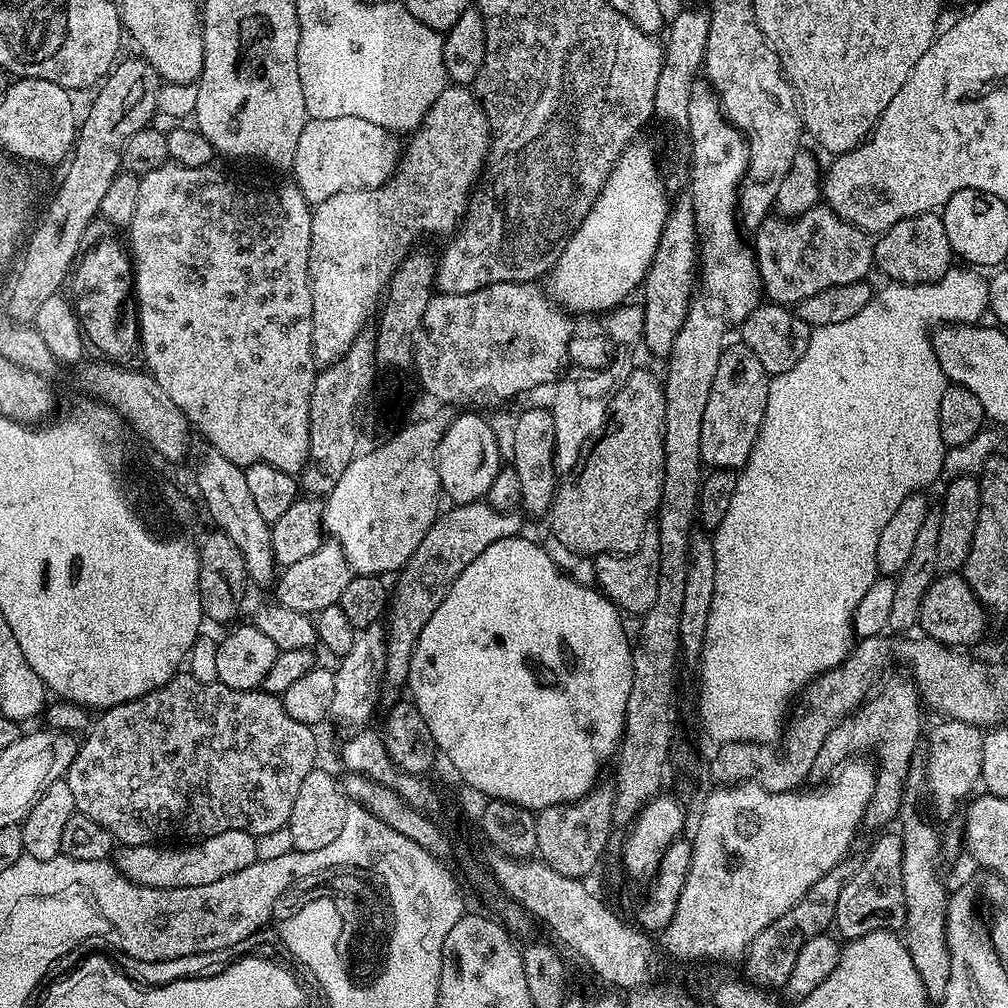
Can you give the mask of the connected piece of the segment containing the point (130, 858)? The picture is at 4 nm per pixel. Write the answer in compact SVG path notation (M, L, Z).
M226 830L222 834L203 837L199 842L184 842L181 844L184 844L181 848L168 848L172 846L161 846L159 843L143 844L142 846L134 846L133 848L124 846L115 853L114 863L118 871L121 872L127 880L132 880L136 884L141 884L142 886L154 886L155 888L185 888L186 886L207 886L210 882L218 882L218 878L226 878L226 874L238 874L238 870L246 870L246 866L250 866L255 860L257 860L256 837L250 835L248 832L243 832L242 830Z

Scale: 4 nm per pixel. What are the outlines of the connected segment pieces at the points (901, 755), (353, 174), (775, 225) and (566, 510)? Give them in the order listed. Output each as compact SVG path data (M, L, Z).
M890 676L869 695L859 708L855 708L848 716L843 716L832 727L830 734L822 742L822 750L818 750L818 758L814 758L814 769L817 773L828 771L831 773L839 769L840 765L849 758L868 754L864 752L870 751L876 744L876 760L874 759L876 785L874 794L866 806L863 822L865 829L883 829L891 825L888 824L891 820L893 823L899 817L900 810L905 805L905 780L910 770L911 758L922 740L922 732L920 736L922 700L918 695L918 689L909 677L907 680L904 676Z
M347 116L309 119L302 130L302 138L298 138L298 150L294 154L290 172L312 206L321 204L326 198L344 192L347 188L377 188L394 174L396 164L400 160L402 144L396 140L399 139L393 133L387 132L382 126L374 126L374 122L366 122L366 118Z
M817 206L806 210L801 216L791 218L769 218L755 229L756 264L760 267L762 292L771 303L795 306L806 298L814 298L814 294L822 294L822 290L830 290L834 286L846 286L850 282L865 279L874 268L874 240L869 233L855 228L827 206Z
M640 368L629 371L626 382L616 391L608 402L608 423L604 425L602 431L595 438L584 445L582 454L574 466L572 472L567 473L559 481L556 489L556 496L552 499L550 517L552 516L552 532L556 535L556 540L564 548L569 548L572 552L581 552L584 556L595 558L604 552L611 552L618 556L628 556L631 552L636 552L644 537L644 531L650 527L650 521L655 517L656 509L660 507L660 491L662 490L662 478L664 477L664 423L666 422L666 398L664 397L664 386L659 375Z

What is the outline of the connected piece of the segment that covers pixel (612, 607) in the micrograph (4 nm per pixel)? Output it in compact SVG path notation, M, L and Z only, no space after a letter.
M523 535L511 536L496 540L450 586L446 598L430 617L430 622L422 626L422 634L418 634L418 642L414 646L414 654L410 658L410 674L406 685L410 699L416 705L418 714L422 714L422 722L430 726L430 734L434 738L439 755L444 756L456 767L463 783L469 788L481 791L493 800L514 802L523 808L539 810L555 804L568 804L571 800L582 798L594 787L597 787L596 775L600 772L600 764L604 764L617 755L620 739L624 737L624 719L626 704L630 698L632 685L632 649L633 641L628 640L628 632L624 629L625 617L619 608L608 599L605 593L595 587L587 588L576 580L571 580L564 572L556 569L552 556L544 548L539 548L532 540L524 540Z

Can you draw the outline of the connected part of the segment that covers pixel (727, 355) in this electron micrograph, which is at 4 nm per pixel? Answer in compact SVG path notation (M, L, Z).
M729 347L721 356L710 398L706 398L706 414L702 414L700 458L709 469L743 469L764 421L769 379L770 373L748 348Z

